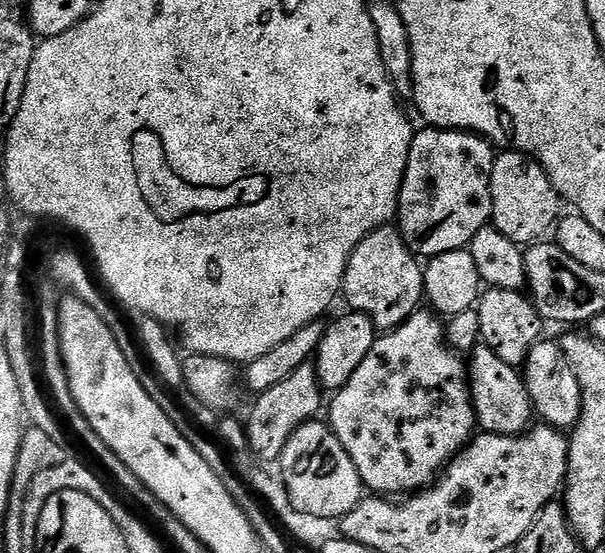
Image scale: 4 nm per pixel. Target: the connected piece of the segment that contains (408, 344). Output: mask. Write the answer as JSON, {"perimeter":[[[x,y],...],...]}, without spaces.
{"perimeter":[[[425,307],[412,313],[398,329],[382,332],[367,351],[367,359],[359,363],[359,371],[332,397],[333,402],[327,405],[327,424],[343,443],[343,451],[351,455],[368,492],[412,495],[430,488],[478,428],[466,362],[462,354],[450,349],[442,318]]]}

